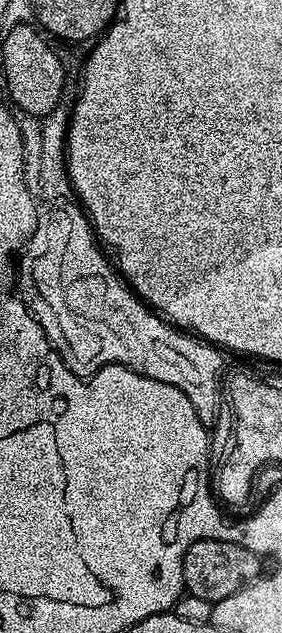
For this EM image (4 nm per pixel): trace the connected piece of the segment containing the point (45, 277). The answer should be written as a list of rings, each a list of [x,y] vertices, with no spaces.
[[[57,207],[57,211],[49,211],[49,215],[41,219],[41,228],[36,238],[25,244],[19,259],[19,283],[25,286],[26,300],[38,299],[41,302],[41,308],[36,308],[35,314],[53,350],[65,362],[67,369],[71,369],[71,373],[83,380],[88,380],[102,367],[116,365],[129,367],[136,375],[144,375],[146,379],[163,381],[184,393],[201,420],[207,425],[213,425],[217,419],[217,410],[223,407],[223,391],[217,388],[223,383],[222,352],[214,344],[178,329],[160,314],[150,310],[126,286],[114,264],[107,255],[105,260],[104,254],[106,252],[99,246],[89,216],[84,210],[73,211],[73,207]]]

